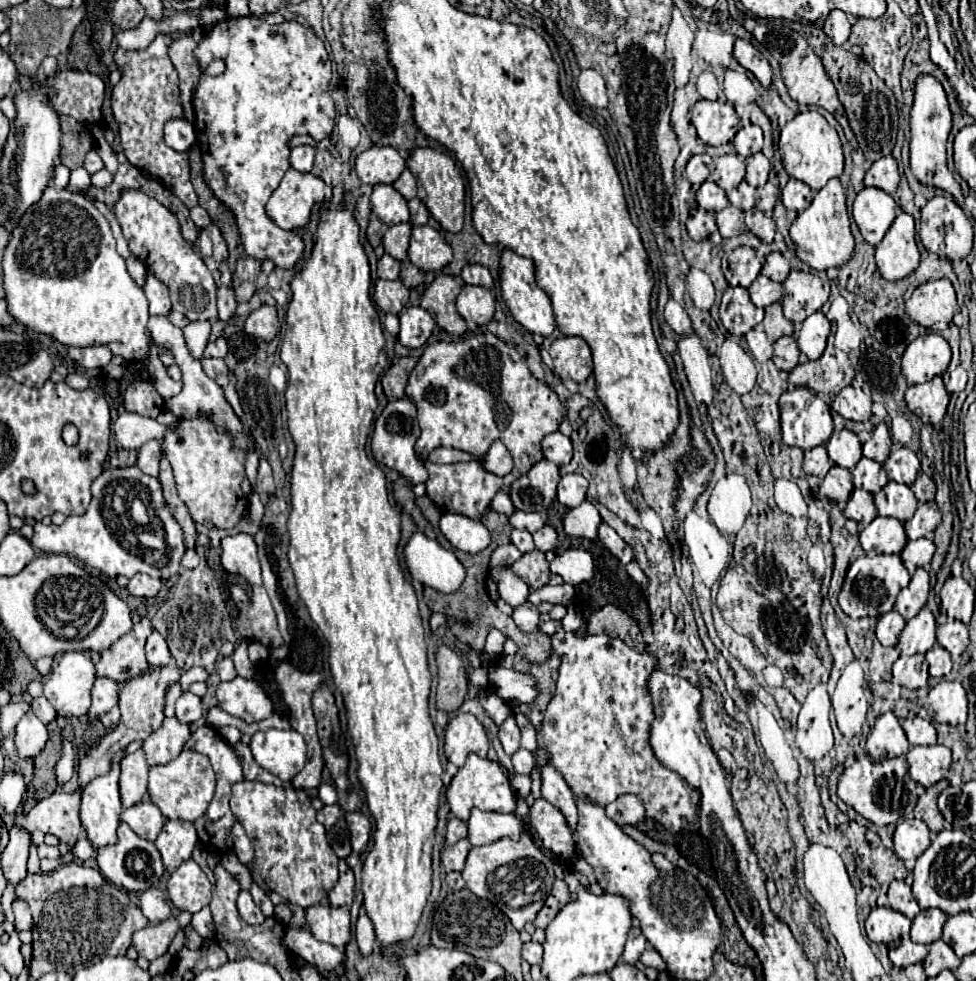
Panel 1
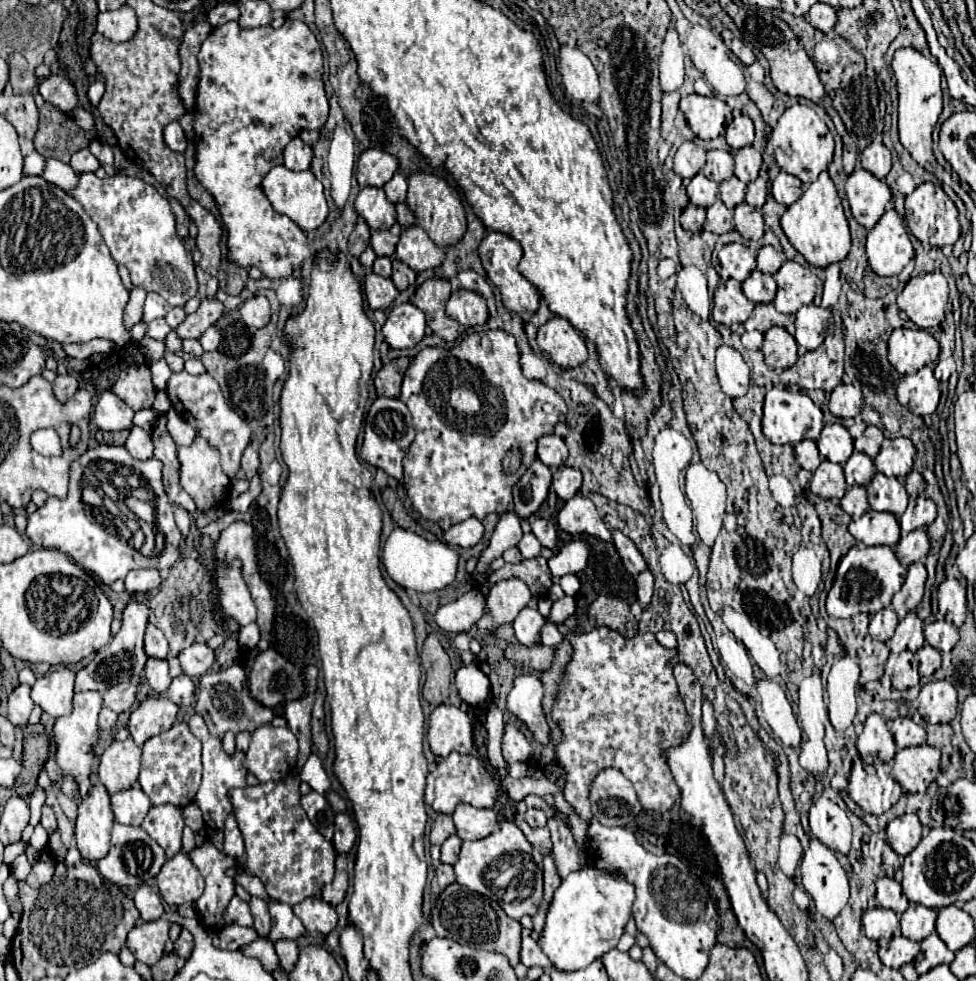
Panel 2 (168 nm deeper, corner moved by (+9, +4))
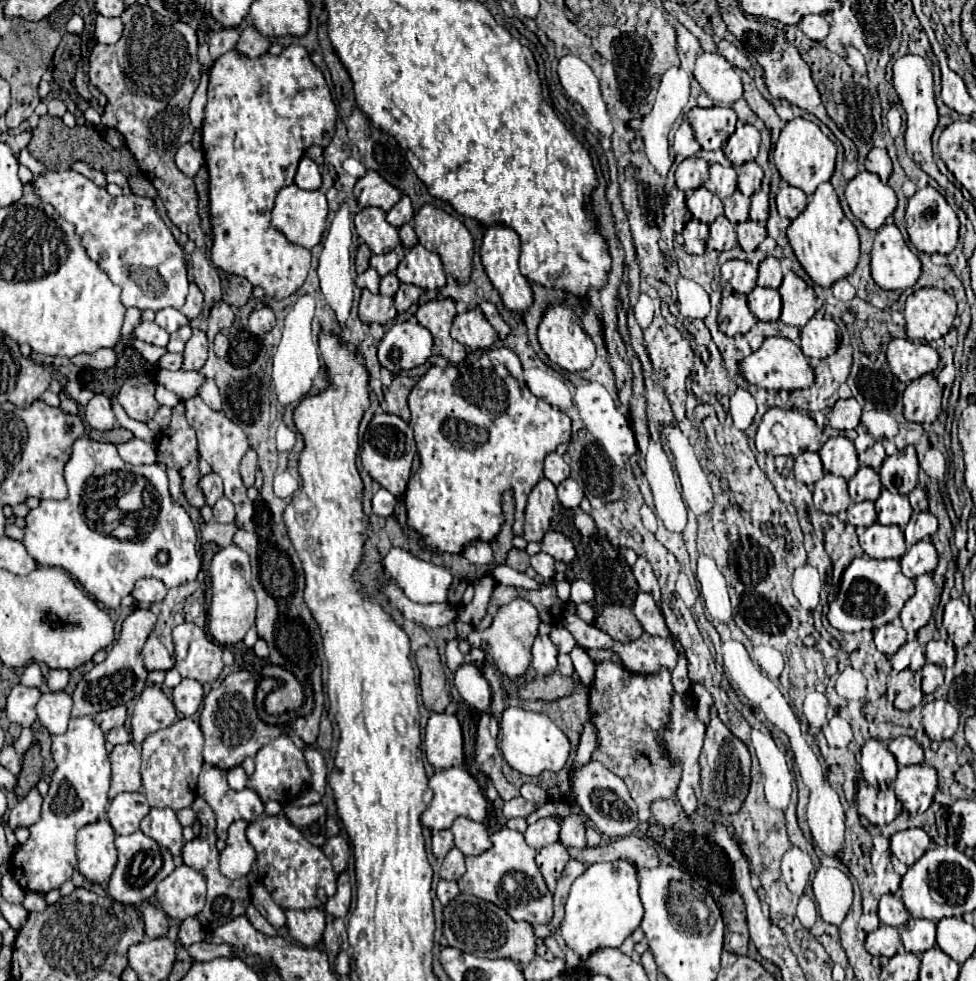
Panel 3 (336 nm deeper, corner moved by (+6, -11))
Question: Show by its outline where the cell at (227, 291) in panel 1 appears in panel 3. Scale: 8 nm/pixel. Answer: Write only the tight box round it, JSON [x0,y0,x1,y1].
[181,330,207,370]

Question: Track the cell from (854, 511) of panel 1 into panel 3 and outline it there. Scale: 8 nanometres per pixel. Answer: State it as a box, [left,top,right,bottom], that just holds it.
[847,502,877,532]

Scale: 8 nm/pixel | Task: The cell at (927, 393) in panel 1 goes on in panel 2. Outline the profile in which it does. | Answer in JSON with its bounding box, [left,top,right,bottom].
[896,365,940,417]

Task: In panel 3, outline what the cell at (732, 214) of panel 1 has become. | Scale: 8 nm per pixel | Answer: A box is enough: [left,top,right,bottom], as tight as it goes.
[707,216,737,252]

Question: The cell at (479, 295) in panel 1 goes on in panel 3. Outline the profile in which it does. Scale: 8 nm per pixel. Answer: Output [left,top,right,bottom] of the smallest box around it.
[451,308,497,350]

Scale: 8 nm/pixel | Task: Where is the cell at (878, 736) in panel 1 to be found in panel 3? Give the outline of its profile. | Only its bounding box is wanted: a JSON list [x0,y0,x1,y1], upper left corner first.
[861,740,897,786]

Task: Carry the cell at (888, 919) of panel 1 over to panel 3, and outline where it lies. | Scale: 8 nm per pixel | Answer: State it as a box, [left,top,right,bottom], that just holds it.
[865,924,901,958]

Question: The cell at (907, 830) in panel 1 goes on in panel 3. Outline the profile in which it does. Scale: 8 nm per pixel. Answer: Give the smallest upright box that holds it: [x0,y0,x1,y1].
[891,828,931,866]

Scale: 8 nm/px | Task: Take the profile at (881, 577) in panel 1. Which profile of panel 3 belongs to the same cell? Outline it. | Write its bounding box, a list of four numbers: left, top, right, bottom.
[829,556,915,632]

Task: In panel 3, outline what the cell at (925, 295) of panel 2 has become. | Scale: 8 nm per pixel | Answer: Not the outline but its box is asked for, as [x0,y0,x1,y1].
[905,288,957,340]

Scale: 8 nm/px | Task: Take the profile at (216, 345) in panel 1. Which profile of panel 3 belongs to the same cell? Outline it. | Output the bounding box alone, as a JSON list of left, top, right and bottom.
[213,332,229,358]

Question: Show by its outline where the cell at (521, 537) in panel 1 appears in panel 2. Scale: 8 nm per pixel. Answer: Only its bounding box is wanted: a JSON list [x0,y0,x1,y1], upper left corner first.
[518,533,540,559]

